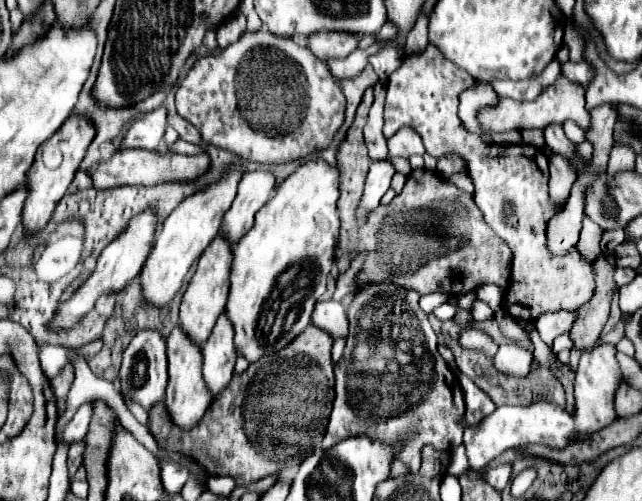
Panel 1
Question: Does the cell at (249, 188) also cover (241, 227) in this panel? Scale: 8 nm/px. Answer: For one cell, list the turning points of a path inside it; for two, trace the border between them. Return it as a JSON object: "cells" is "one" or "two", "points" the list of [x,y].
{"cells":"one","points":[[243,208]]}

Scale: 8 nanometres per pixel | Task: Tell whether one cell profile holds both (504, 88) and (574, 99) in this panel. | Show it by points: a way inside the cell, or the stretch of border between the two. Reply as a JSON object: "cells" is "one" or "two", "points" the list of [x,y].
{"cells":"two","points":[[499,98],[510,98],[515,101],[535,101],[546,87],[556,82],[556,79],[561,74]]}

